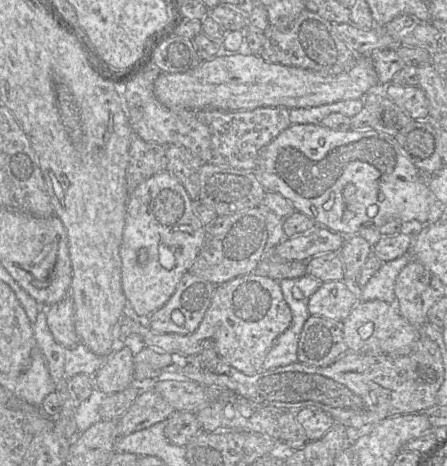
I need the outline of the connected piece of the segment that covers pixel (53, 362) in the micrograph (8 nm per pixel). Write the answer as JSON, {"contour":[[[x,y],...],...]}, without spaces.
{"contour":[[[45,309],[38,313],[32,328],[36,344],[45,357],[49,375],[56,386],[61,380],[69,380],[78,374],[93,377],[108,358],[95,354],[81,342],[67,349],[57,343],[48,328]]]}

